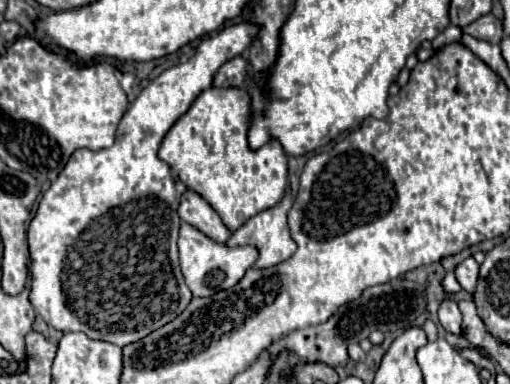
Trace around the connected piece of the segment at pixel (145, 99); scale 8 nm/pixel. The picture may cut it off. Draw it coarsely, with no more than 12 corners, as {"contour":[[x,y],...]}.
{"contour":[[259,26],[205,38],[75,150],[27,238],[49,326],[123,348],[189,306],[157,152]]}

